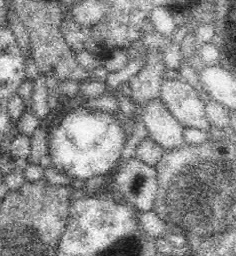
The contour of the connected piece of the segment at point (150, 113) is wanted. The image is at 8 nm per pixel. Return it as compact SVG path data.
M160 97L144 104L139 119L147 127L149 138L165 151L171 151L185 144L184 127L173 117Z

